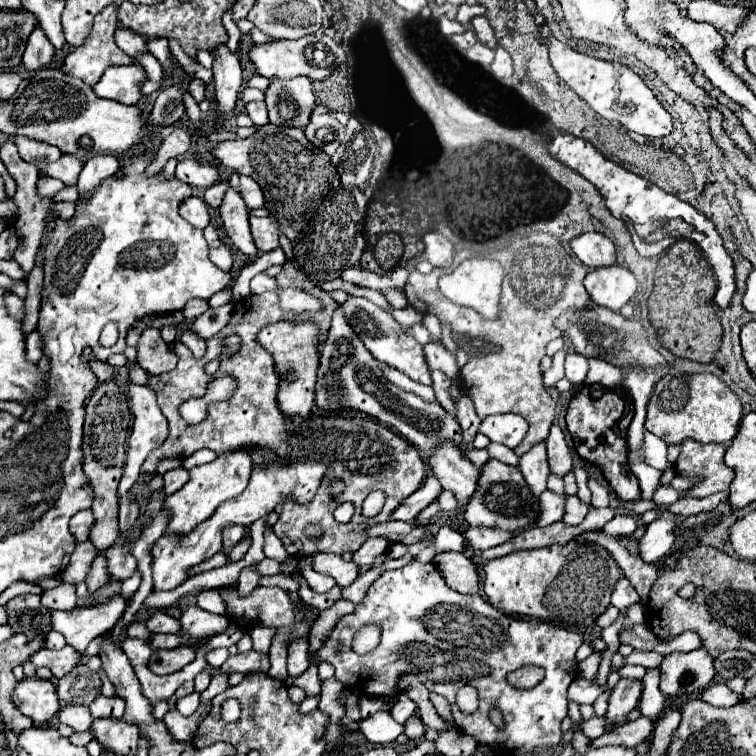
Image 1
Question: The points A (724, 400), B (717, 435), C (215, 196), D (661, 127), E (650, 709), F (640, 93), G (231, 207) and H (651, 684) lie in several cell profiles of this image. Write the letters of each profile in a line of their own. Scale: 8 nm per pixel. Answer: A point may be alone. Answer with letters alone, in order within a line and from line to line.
A B
C
D F
E H
G

